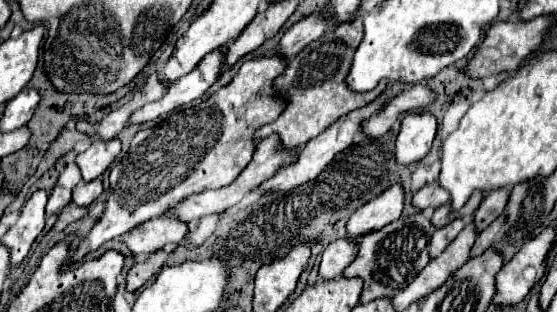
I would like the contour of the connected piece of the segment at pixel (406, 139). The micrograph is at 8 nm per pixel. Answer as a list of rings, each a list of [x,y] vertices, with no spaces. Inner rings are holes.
[[[406,114],[400,134],[396,138],[396,160],[402,166],[410,166],[422,160],[436,136],[436,118],[432,114]]]

